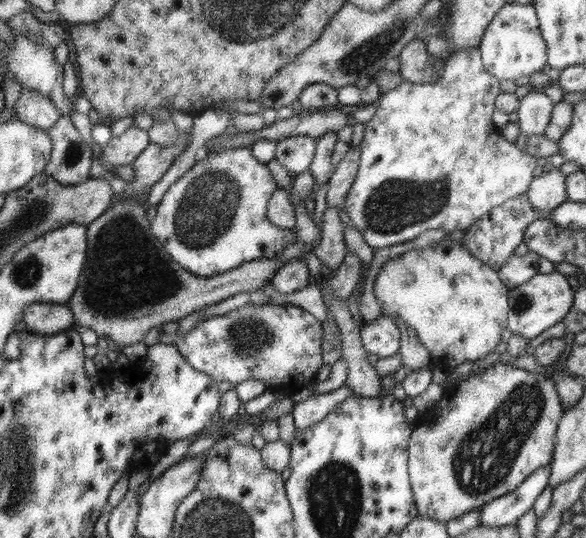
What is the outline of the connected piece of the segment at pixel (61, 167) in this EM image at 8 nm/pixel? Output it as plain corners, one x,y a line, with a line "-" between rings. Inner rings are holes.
59,116
50,127
49,134
53,140
53,149
43,172
67,185
80,184
91,179
89,170
93,152
71,123
71,118

